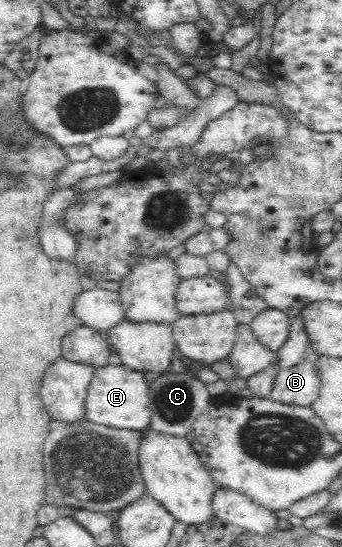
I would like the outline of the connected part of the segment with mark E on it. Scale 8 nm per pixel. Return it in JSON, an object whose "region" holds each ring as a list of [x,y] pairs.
{"region":[[[104,365],[96,368],[84,399],[84,418],[115,429],[139,431],[151,423],[148,383],[141,370],[123,365]]]}

